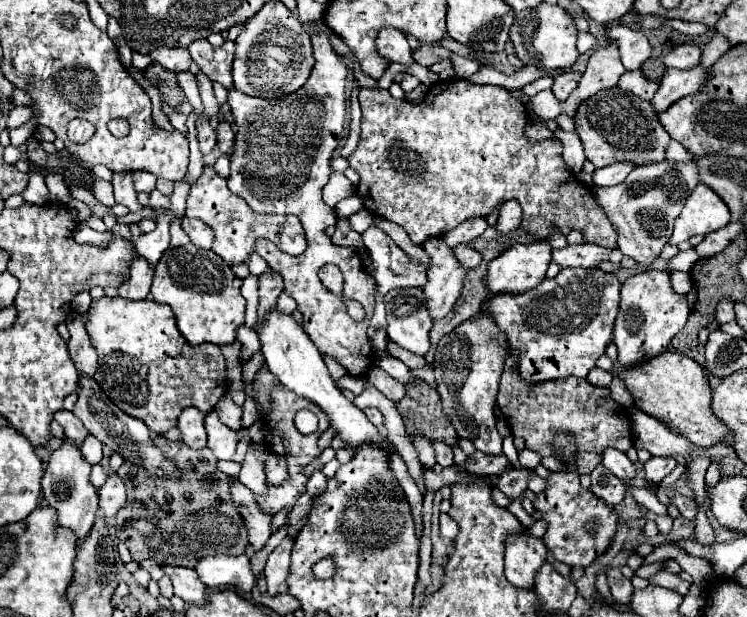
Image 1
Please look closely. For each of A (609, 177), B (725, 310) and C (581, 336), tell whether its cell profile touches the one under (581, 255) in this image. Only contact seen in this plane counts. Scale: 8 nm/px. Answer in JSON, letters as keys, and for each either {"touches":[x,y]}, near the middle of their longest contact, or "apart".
{"A":"apart","B":"apart","C":{"touches":[580,266]}}

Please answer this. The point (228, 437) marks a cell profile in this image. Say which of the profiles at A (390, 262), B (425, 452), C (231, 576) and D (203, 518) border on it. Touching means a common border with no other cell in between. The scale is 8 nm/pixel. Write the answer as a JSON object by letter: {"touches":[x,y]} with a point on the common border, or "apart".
{"A":"apart","B":"apart","C":"apart","D":{"touches":[212,452]}}

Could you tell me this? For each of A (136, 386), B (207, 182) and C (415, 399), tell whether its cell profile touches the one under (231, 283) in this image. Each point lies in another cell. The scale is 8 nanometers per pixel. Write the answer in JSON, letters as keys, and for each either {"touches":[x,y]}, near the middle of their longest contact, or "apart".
{"A":{"touches":[178,328]},"B":{"touches":[222,259]},"C":"apart"}

